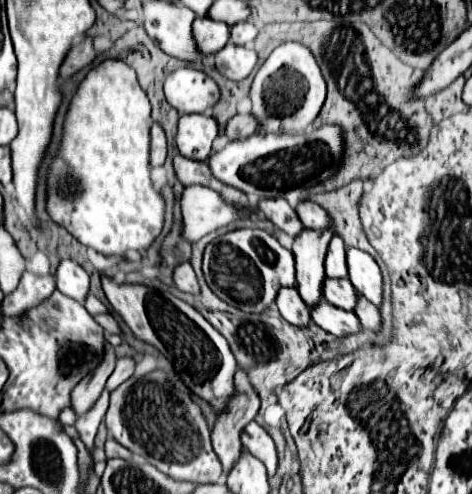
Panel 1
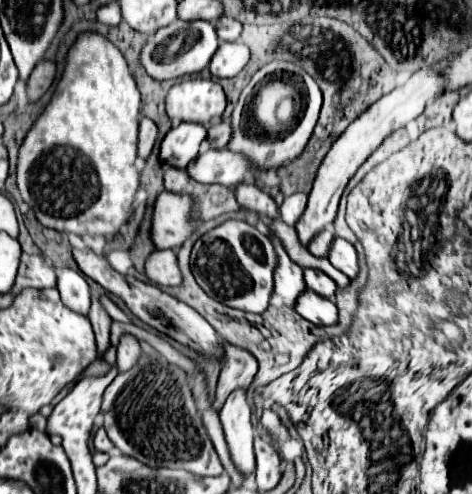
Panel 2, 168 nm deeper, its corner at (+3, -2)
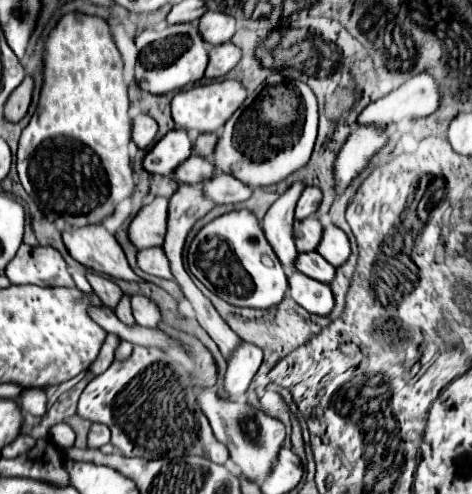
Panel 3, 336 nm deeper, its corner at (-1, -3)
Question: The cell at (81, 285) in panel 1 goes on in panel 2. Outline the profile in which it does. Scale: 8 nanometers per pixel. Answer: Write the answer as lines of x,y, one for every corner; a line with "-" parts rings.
58,267
56,275
58,275
58,291
62,297
62,303
80,315
88,315
90,287
86,279
68,267

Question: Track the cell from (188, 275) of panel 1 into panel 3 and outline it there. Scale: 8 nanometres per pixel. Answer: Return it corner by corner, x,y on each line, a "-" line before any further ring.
148,248
148,250
140,250
138,252
138,266
152,274
152,276
160,276
166,280
172,280
170,274
170,266
168,266
168,258
164,254
162,248

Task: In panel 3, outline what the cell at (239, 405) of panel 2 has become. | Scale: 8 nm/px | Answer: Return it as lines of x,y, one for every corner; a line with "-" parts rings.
242,342
232,358
228,360
228,370
224,376
224,390
230,398
244,396
250,382
254,380
262,364
262,350
250,342

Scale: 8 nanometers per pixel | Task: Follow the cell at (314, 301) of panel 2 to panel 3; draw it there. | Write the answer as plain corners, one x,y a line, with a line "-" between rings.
296,272
288,278
290,282
290,296
296,304
306,308
310,314
316,316
328,316
334,308
334,296
328,284
318,284
316,280
310,280
308,276
302,276

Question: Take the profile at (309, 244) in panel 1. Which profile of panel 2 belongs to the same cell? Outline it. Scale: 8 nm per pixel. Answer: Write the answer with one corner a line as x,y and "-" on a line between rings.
432,65
432,67
426,67
426,69
420,69
418,73
414,73
410,77
410,81
384,95
382,99
378,99
376,103
372,103
362,115
358,115
358,119
354,119
354,123
350,123
350,127
346,127
346,131
334,141
334,145
330,147
330,151
326,153
326,157
322,159
322,165
318,167
318,173
316,173
316,179
314,179
314,187
310,191
310,197
308,197
308,205
306,205
306,211
302,213
302,217
298,219
296,223
296,231
300,235
300,241
304,245
310,243
310,239
322,231
326,227
326,223
332,223
334,217
336,217
336,209
338,209
338,201
348,185
348,181
354,177
354,173
358,171
358,167
382,145
382,141
386,137
390,137
396,129
402,129
408,121
416,119
426,103
430,103
432,99
438,97
438,93
442,91
440,89
440,77
438,77
438,69
440,65

